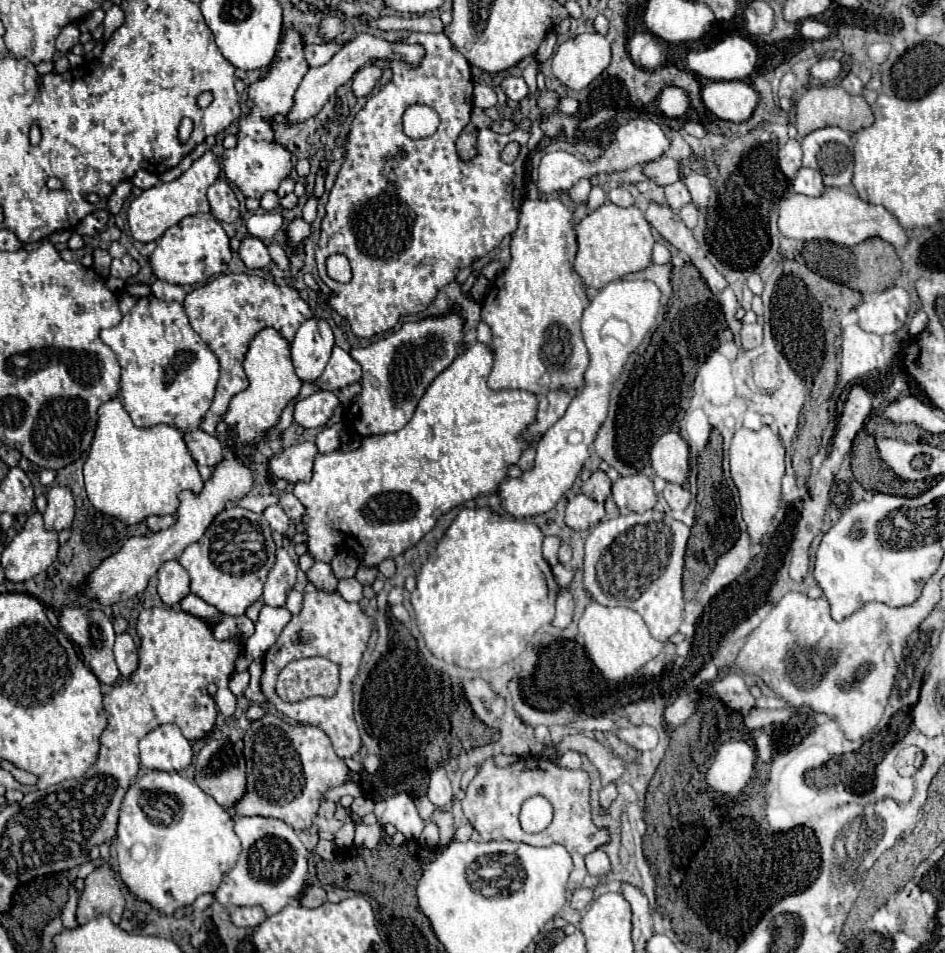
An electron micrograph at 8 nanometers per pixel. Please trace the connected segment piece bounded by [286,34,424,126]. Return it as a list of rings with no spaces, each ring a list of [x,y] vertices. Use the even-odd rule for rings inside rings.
[[[358,34],[340,52],[336,52],[330,62],[326,62],[324,66],[318,66],[318,68],[310,68],[306,72],[304,80],[300,82],[300,86],[294,94],[294,106],[286,114],[286,120],[292,126],[292,124],[300,124],[300,122],[306,122],[308,118],[316,116],[322,110],[322,106],[328,102],[328,98],[334,96],[336,90],[346,80],[350,80],[358,68],[362,68],[368,62],[374,62],[374,60],[400,60],[400,62],[406,62],[408,66],[418,66],[422,62],[422,58],[424,58],[424,46],[422,44],[388,42],[384,38],[374,38],[370,34]]]

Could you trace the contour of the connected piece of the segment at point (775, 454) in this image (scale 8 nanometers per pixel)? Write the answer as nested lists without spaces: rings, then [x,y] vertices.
[[[762,426],[758,432],[740,428],[730,446],[730,472],[740,492],[742,518],[748,524],[752,544],[758,544],[772,527],[772,520],[780,506],[780,482],[784,476],[784,446],[778,434],[770,426]]]

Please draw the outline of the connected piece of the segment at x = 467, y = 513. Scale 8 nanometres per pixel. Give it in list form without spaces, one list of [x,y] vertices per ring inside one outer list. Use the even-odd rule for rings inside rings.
[[[462,508],[460,510],[460,514],[448,526],[444,536],[438,540],[436,550],[430,554],[428,562],[422,564],[422,568],[416,576],[416,590],[412,592],[412,606],[414,606],[414,612],[416,612],[418,630],[422,632],[426,646],[430,648],[430,652],[436,658],[442,658],[446,662],[454,662],[454,664],[468,668],[468,670],[494,670],[494,668],[500,668],[502,664],[512,662],[516,656],[520,656],[524,652],[526,644],[530,642],[530,638],[534,636],[534,632],[554,620],[554,602],[556,602],[556,596],[558,596],[558,584],[554,580],[554,574],[552,574],[548,562],[542,556],[542,540],[544,540],[542,530],[536,524],[532,524],[530,520],[518,520],[518,518],[512,518],[512,516],[502,516],[502,514],[492,512],[490,508]]]

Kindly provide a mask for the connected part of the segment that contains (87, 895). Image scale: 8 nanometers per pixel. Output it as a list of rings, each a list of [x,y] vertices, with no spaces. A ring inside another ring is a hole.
[[[100,866],[88,878],[84,892],[78,900],[76,918],[78,924],[86,924],[102,914],[106,914],[114,924],[120,922],[124,912],[124,896],[120,892],[120,884],[112,872],[112,868]]]

